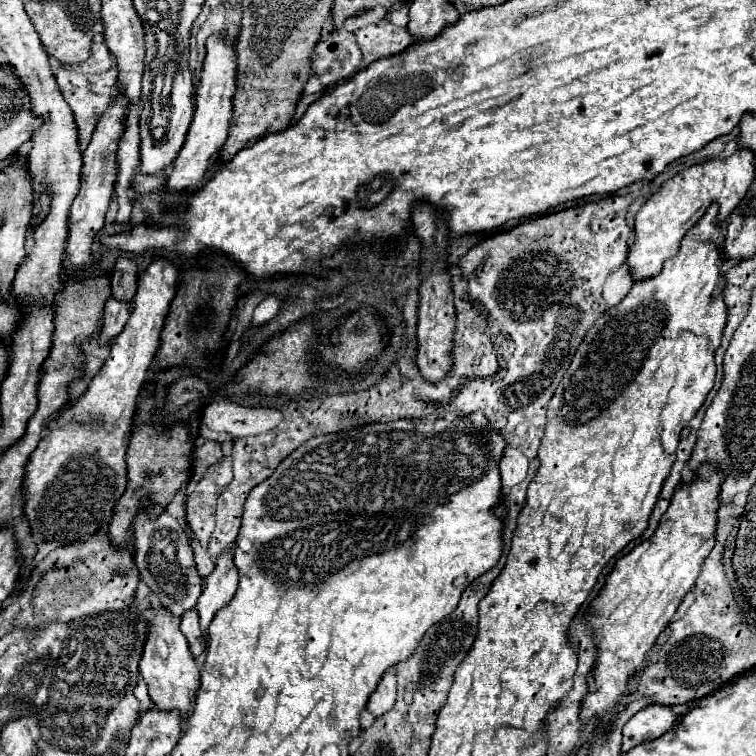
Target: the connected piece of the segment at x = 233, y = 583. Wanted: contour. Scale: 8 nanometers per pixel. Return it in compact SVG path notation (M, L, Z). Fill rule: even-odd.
M233 549L223 551L217 561L215 569L205 577L203 595L197 601L197 613L201 617L201 629L207 631L215 613L225 607L237 589L237 567L233 563Z

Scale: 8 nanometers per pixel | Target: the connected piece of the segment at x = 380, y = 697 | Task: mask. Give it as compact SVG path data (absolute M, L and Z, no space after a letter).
M385 671L385 675L381 677L377 689L371 693L369 701L367 701L367 709L379 717L383 713L387 713L393 705L395 705L395 695L397 695L397 683L395 683L395 675L393 671Z

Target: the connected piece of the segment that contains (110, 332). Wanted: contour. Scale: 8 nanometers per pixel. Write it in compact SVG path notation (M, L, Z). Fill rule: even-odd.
M111 297L111 299L107 301L107 305L105 305L103 327L101 327L99 337L97 337L99 347L109 345L111 339L115 339L115 337L123 331L127 319L129 319L129 307L127 307L123 301L115 301L115 299Z

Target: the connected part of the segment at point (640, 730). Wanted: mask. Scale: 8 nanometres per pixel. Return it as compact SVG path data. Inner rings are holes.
M647 705L635 713L623 727L623 753L633 749L639 743L653 741L667 733L677 721L677 715L671 707L665 705Z

